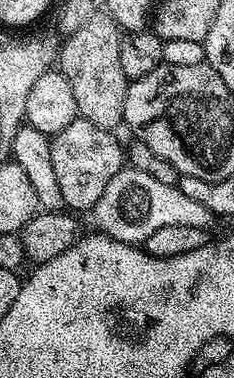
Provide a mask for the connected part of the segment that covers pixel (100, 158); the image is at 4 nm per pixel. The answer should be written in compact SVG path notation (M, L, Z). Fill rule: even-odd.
M77 118L60 133L50 138L52 148L52 168L56 172L56 184L62 197L62 206L71 211L93 211L94 205L104 196L104 188L112 181L112 176L124 168L124 146L116 141L111 131L96 128L88 120Z

